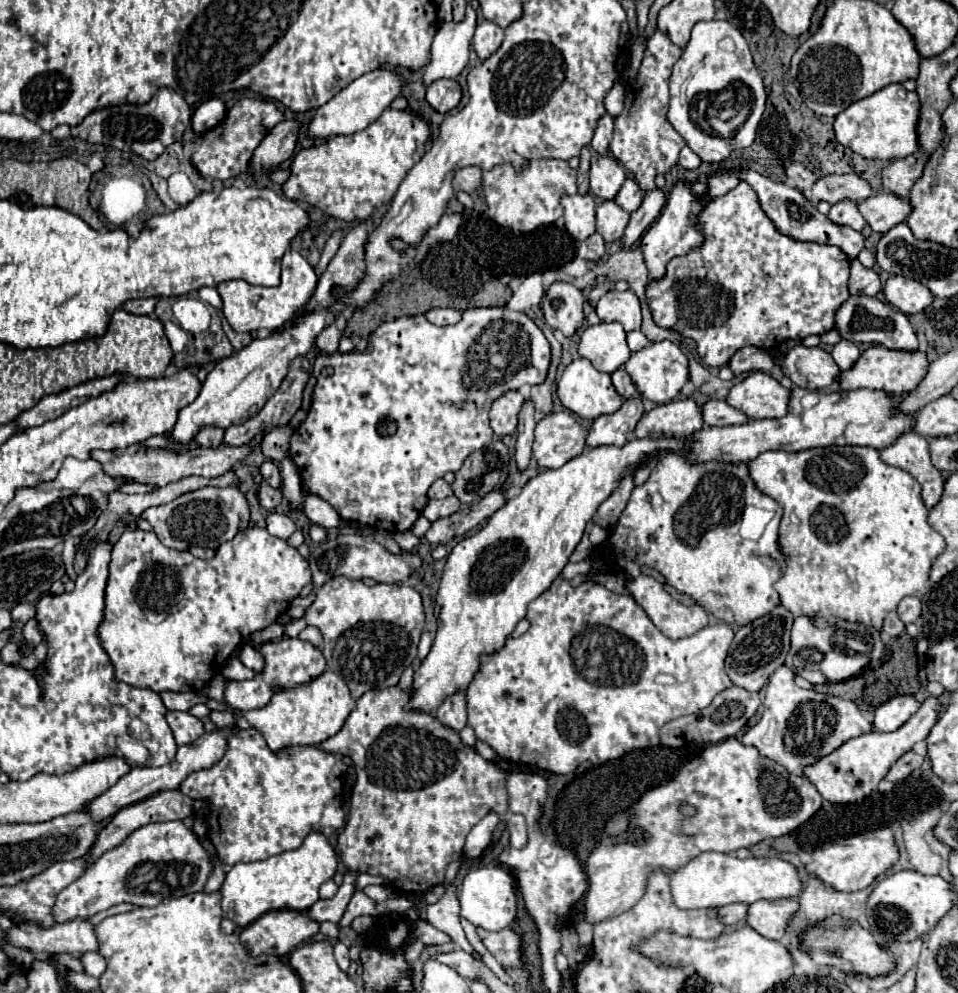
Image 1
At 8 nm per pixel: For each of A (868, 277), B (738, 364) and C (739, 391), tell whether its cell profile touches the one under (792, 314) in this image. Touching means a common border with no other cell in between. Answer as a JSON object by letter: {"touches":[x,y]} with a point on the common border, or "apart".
{"A":{"touches":[848,278]},"B":{"touches":[744,346]},"C":"apart"}

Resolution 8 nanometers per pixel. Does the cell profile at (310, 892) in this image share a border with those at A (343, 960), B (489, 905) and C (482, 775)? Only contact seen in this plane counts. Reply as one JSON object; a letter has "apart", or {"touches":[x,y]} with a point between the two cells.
{"A":"apart","B":"apart","C":{"touches":[338,855]}}

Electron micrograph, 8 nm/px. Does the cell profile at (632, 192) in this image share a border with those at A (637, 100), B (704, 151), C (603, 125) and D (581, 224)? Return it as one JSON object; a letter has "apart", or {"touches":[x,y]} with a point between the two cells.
{"A":{"touches":[637,184]},"B":"apart","C":"apart","D":"apart"}

